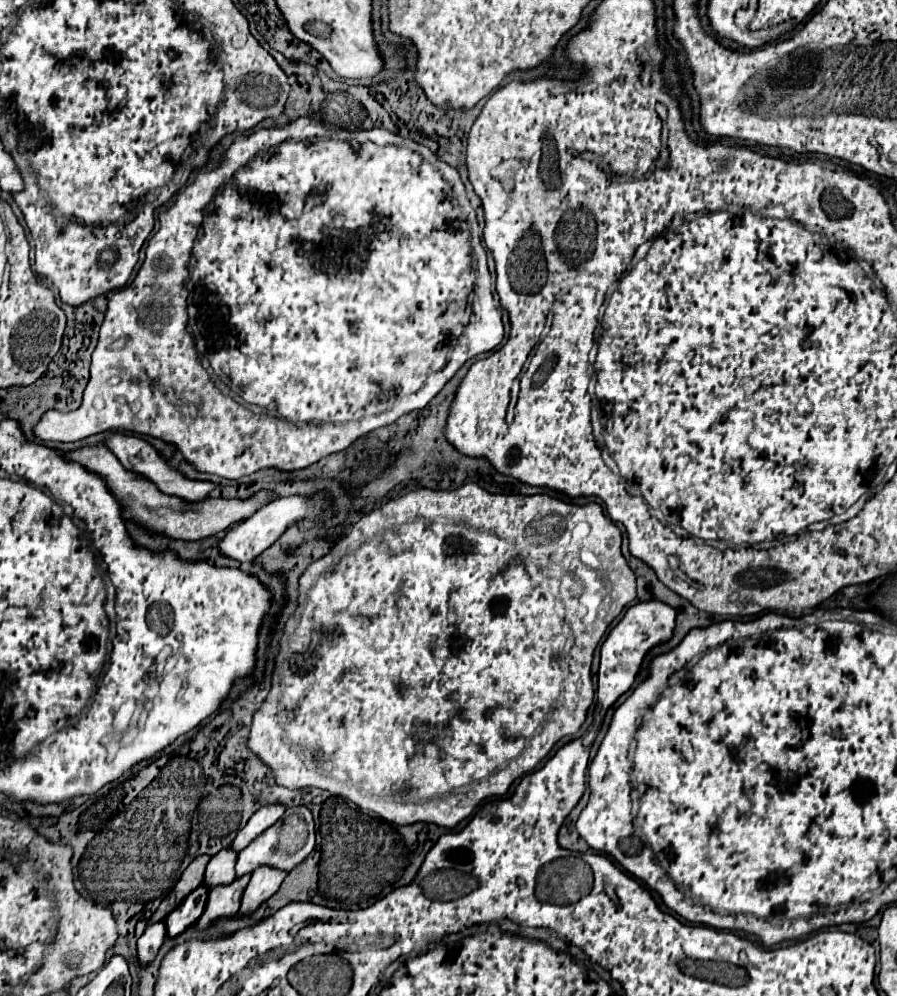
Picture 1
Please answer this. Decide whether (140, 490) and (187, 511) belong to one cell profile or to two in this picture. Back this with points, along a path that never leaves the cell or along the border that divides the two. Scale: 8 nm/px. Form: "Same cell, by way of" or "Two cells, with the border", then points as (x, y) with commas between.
Same cell, by way of (160, 502)

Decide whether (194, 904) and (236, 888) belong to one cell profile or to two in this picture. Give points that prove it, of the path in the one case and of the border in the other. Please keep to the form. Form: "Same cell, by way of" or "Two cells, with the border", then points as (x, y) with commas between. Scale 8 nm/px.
Two cells, with the border (196, 923), (200, 919), (200, 916), (202, 916), (202, 914), (204, 913), (204, 908), (206, 907), (206, 902), (208, 899), (209, 889)

